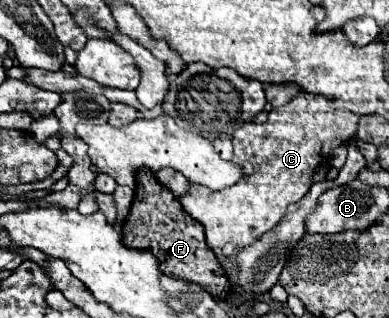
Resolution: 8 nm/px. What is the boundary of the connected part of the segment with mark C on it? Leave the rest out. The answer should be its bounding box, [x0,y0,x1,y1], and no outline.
[178,93,360,249]

